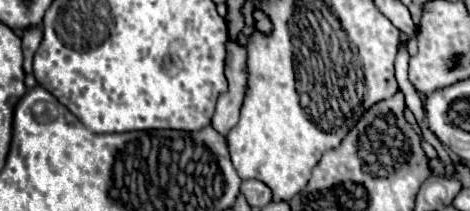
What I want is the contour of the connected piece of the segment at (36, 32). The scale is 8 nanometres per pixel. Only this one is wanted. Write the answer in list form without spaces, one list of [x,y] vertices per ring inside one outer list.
[[[28,28],[28,32],[24,32],[22,36],[22,50],[24,50],[24,72],[30,74],[32,72],[32,58],[34,52],[38,50],[42,40],[42,32],[40,28]]]

